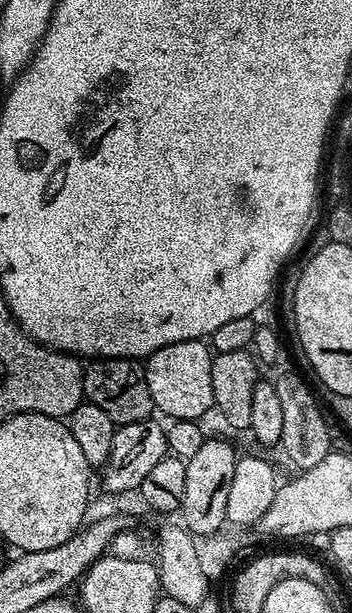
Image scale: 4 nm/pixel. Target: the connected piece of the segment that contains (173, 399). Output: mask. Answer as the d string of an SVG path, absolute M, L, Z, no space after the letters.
M205 339L185 340L172 342L151 356L145 357L144 367L148 378L148 394L152 394L152 402L159 413L163 412L170 420L196 420L201 421L206 411L214 408L214 395L212 394L212 362L214 356L212 349Z

